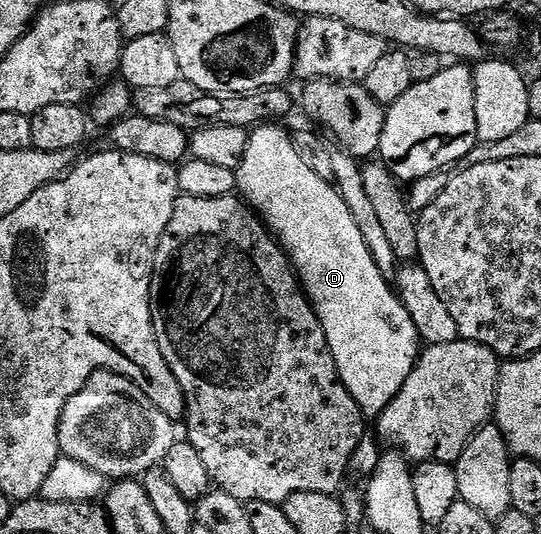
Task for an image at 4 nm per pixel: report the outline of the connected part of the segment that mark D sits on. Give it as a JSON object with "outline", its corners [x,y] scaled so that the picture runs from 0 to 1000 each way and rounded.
{"outline":[[[492,232],[462,249],[449,300],[434,320],[436,354],[458,391],[481,410],[492,433],[527,470],[640,738],[647,740],[669,777],[702,779],[712,773],[738,727],[745,727],[771,678],[774,648],[760,631],[767,622],[763,601],[747,579],[732,577],[721,588],[712,582],[704,567],[704,528],[697,522],[699,500],[675,459],[673,442],[651,397],[638,386],[628,361],[610,343],[599,341],[553,290],[551,281],[547,285],[534,270],[519,240],[512,232]]]}

